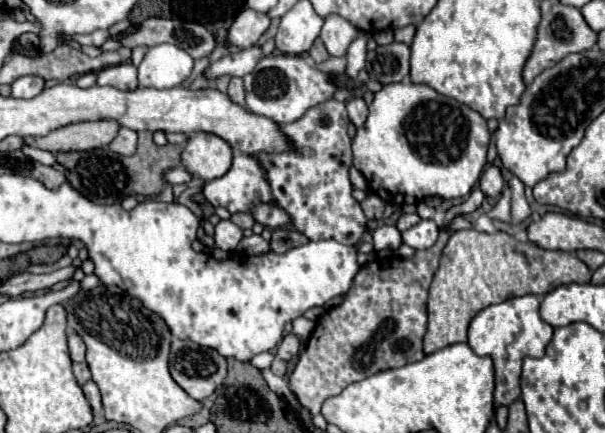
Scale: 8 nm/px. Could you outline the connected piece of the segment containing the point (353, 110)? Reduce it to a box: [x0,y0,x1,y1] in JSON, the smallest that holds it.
[347,97,367,127]

